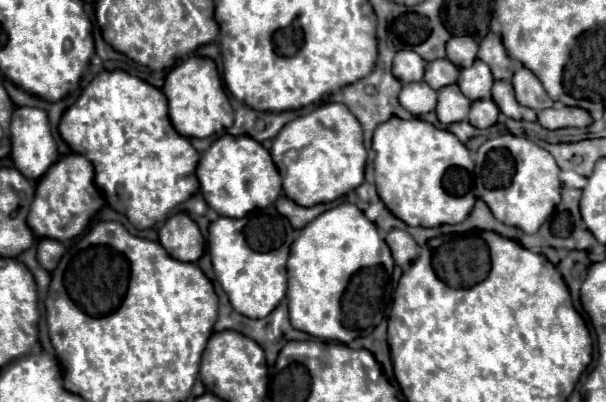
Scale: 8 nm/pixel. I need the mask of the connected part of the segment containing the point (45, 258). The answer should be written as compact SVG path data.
M42 238L38 242L38 262L48 272L52 272L56 268L58 260L62 258L62 254L64 254L64 244L62 242L48 240L48 238Z

